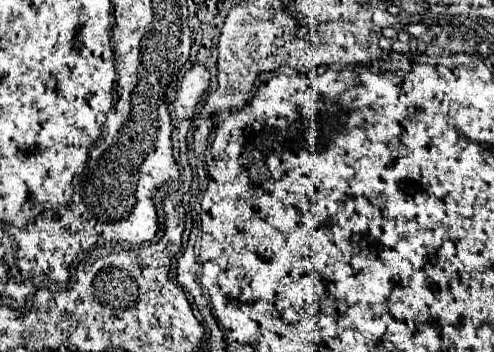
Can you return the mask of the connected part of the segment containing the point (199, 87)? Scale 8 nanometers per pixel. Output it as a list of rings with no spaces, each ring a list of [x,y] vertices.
[[[192,65],[178,85],[174,111],[178,119],[192,119],[194,107],[200,103],[204,91],[210,87],[210,73],[204,65]]]

